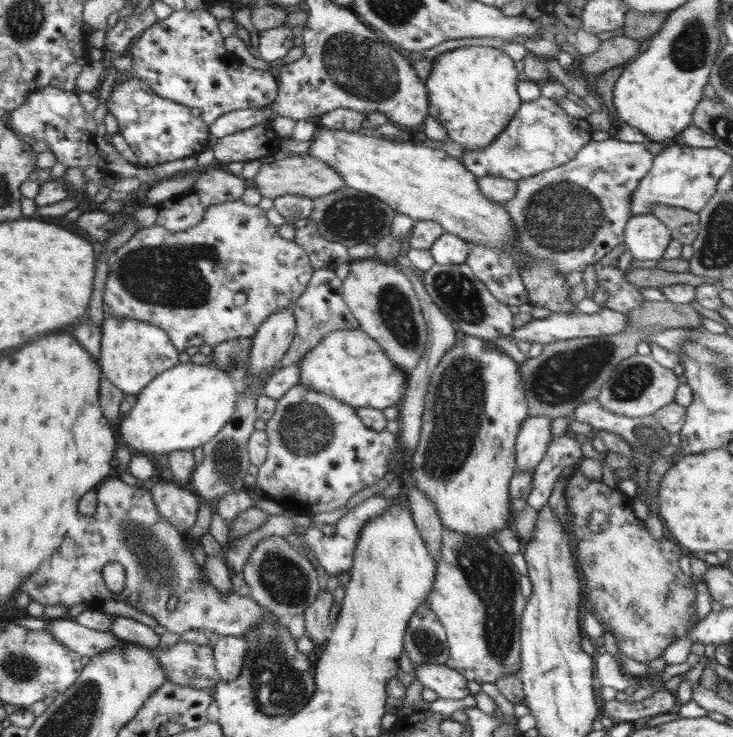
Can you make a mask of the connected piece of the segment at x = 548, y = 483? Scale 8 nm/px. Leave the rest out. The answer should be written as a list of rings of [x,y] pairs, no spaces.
[[[571,432],[551,437],[546,455],[531,474],[534,485],[527,499],[528,506],[539,512],[548,503],[562,471],[578,466],[583,460],[581,445],[582,438]]]

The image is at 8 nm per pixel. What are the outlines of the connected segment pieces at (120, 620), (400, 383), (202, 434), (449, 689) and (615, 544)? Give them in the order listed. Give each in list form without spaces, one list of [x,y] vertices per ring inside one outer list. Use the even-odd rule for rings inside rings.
[[[123,616],[112,617],[114,617],[114,622],[112,622],[110,632],[114,633],[116,637],[127,642],[142,644],[142,646],[150,649],[158,647],[161,635],[156,634],[154,628],[132,618]]]
[[[362,329],[335,330],[322,337],[298,362],[300,384],[340,400],[352,408],[382,410],[398,406],[408,387],[408,376],[402,374],[386,356],[382,346]]]
[[[192,361],[179,362],[176,366],[156,375],[137,396],[124,395],[120,411],[126,413],[126,416],[120,420],[120,438],[131,452],[139,452],[142,455],[148,452],[167,454],[172,451],[193,451],[212,441],[230,421],[236,409],[236,399],[238,399],[238,391],[224,370]]]
[[[420,663],[414,666],[414,676],[423,688],[434,690],[440,698],[460,700],[470,695],[466,678],[445,664]]]
[[[581,471],[576,472],[567,483],[564,497],[570,516],[569,523],[574,526],[576,548],[573,556],[600,622],[607,630],[612,631],[620,651],[636,662],[648,663],[662,657],[668,645],[686,637],[688,631],[698,623],[694,620],[697,584],[679,568],[678,560],[682,551],[674,542],[655,539],[646,528],[645,522],[635,516],[632,498],[617,487],[606,486],[602,480],[589,480]],[[594,510],[608,516],[608,530],[592,531],[588,528],[588,519]]]

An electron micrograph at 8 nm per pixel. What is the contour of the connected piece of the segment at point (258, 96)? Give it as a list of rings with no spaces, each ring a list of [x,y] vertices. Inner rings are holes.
[[[217,10],[174,11],[166,20],[152,24],[128,48],[132,67],[114,76],[114,89],[128,78],[144,82],[159,98],[186,108],[198,108],[206,126],[214,124],[226,112],[242,109],[262,109],[278,94],[276,73],[247,66],[224,47],[225,38],[219,32]]]

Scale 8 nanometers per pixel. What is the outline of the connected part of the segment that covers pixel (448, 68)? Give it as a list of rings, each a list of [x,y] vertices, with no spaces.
[[[466,46],[446,51],[432,60],[430,76],[426,78],[428,115],[434,117],[446,128],[450,142],[456,142],[462,150],[482,150],[496,140],[496,136],[508,126],[518,107],[523,103],[517,92],[520,74],[514,67],[514,60],[501,49],[489,46]]]

